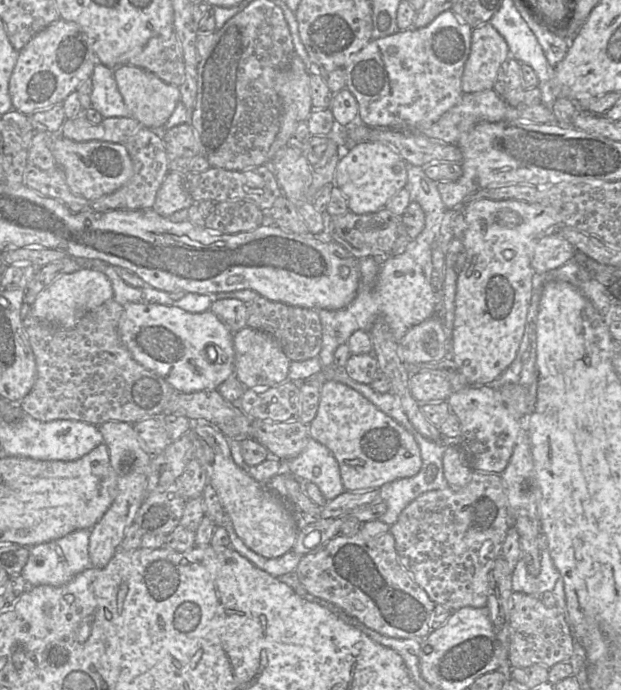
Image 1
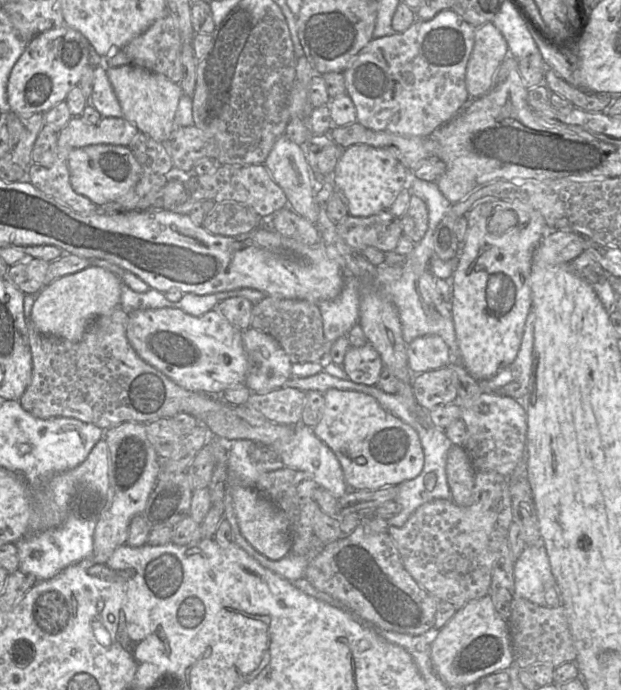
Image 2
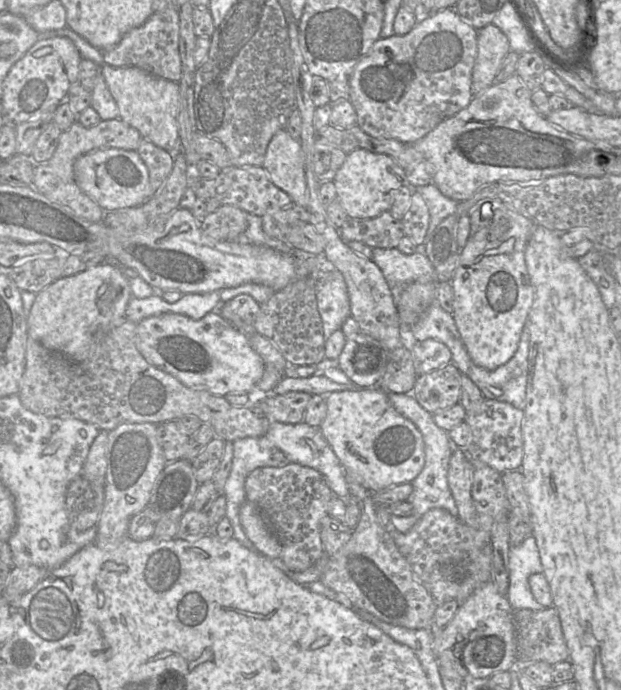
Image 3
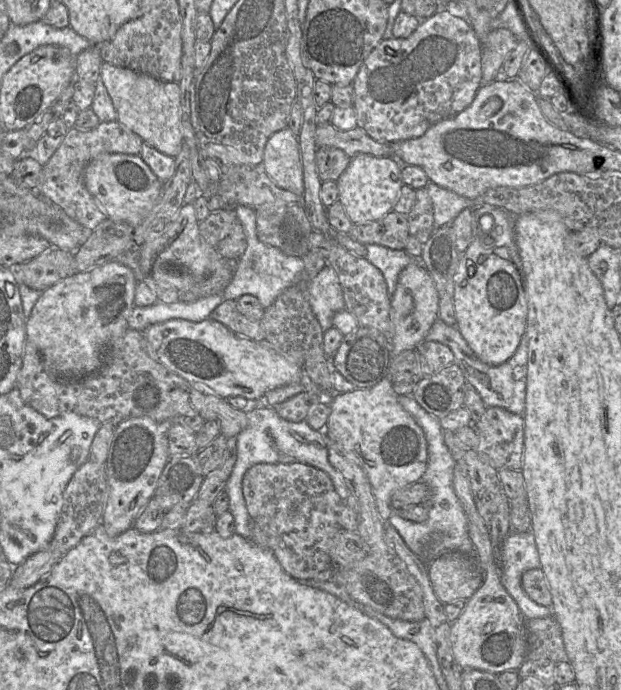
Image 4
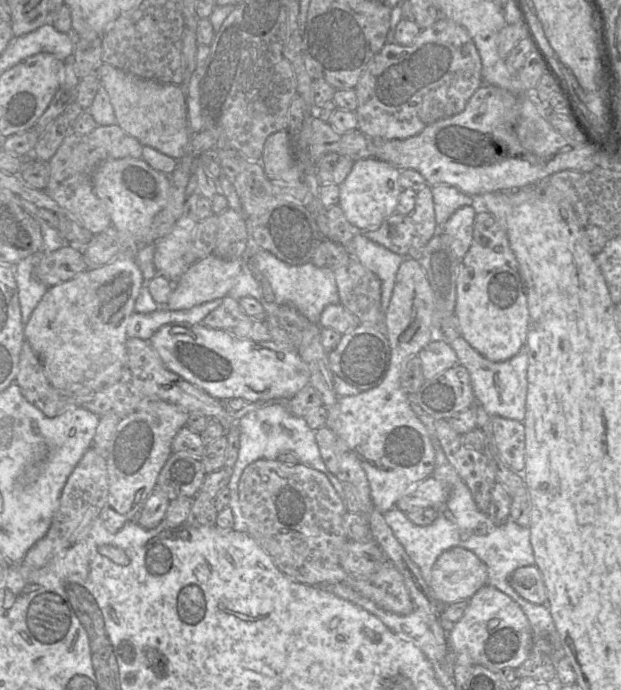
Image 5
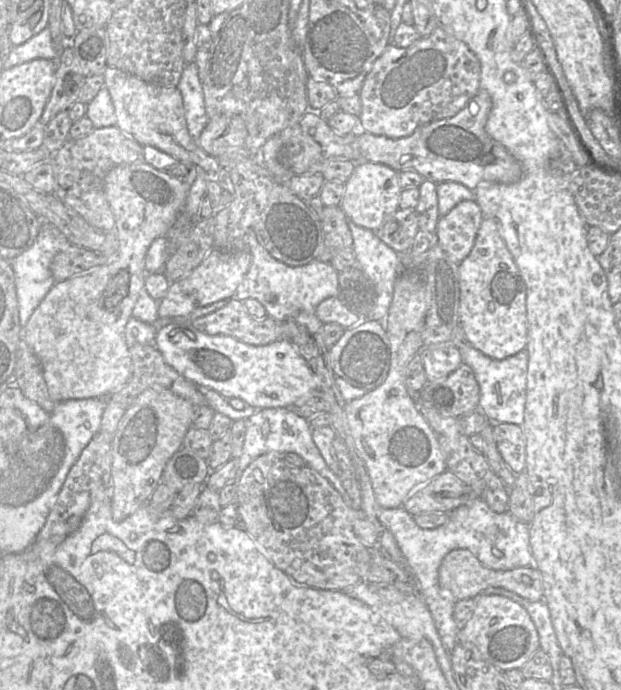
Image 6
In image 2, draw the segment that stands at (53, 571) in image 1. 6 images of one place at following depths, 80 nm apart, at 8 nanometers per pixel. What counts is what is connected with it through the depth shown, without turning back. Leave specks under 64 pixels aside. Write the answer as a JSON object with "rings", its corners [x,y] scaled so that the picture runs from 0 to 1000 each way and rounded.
{"rings":[[[108,745],[101,758],[89,765],[48,772],[24,786],[29,799],[29,825],[39,832],[52,832],[60,842],[85,838],[116,817],[148,807],[150,778],[156,751]]]}

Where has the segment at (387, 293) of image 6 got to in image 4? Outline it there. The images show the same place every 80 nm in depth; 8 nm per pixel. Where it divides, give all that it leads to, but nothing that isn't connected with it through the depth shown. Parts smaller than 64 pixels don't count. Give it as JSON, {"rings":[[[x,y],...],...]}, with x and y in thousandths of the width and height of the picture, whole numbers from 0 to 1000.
{"rings":[[[605,354],[588,357],[589,375],[615,394],[623,410],[625,426],[631,430],[646,393],[662,380],[676,377],[662,372],[652,362],[633,362]]]}

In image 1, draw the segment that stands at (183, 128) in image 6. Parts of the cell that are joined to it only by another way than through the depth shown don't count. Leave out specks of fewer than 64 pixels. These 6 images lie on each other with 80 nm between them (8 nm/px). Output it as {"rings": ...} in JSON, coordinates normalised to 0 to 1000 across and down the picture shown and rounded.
{"rings":[[[193,94],[182,103],[190,130],[213,170],[230,184],[259,187],[291,146],[288,126],[269,122],[250,107],[214,94]]]}

